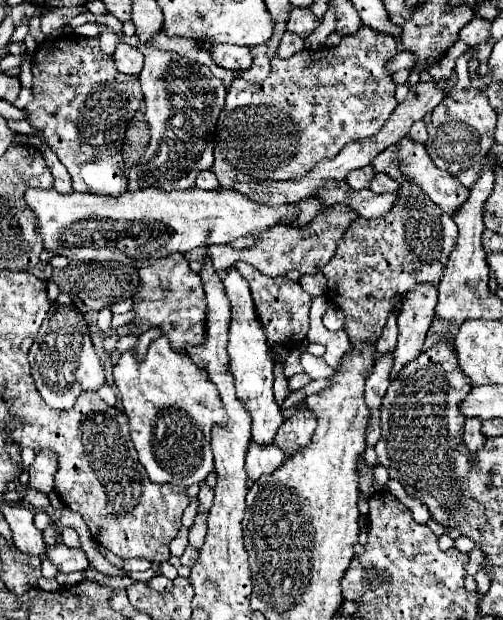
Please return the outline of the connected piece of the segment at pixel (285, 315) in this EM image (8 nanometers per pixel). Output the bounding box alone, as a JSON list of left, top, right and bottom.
[235,262,312,349]

